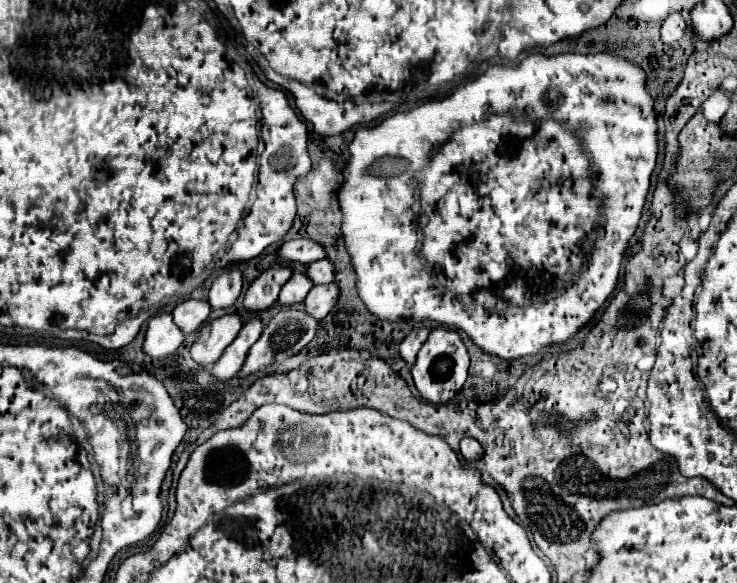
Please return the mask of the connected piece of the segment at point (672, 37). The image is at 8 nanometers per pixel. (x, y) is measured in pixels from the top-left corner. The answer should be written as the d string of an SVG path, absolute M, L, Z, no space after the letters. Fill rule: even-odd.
M671 14L661 26L661 40L665 44L675 44L677 40L683 38L683 32L685 32L683 16L681 14Z

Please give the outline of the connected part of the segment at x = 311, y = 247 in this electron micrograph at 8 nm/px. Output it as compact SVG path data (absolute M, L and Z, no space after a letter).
M307 238L283 242L277 254L281 258L289 260L289 262L299 262L299 264L305 264L305 266L311 264L311 262L315 262L315 260L325 258L323 246L317 244L317 242L313 242L313 240L307 240Z

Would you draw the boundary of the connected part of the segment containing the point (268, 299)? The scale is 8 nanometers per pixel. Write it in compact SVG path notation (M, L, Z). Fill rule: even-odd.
M271 266L265 270L247 290L245 294L245 310L247 312L261 312L267 310L277 302L277 296L283 288L283 284L289 280L291 270L285 266Z

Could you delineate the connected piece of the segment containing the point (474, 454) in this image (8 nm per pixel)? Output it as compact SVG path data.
M463 438L461 440L461 456L467 460L467 462L475 462L483 456L483 448L481 444L475 440L475 438Z

